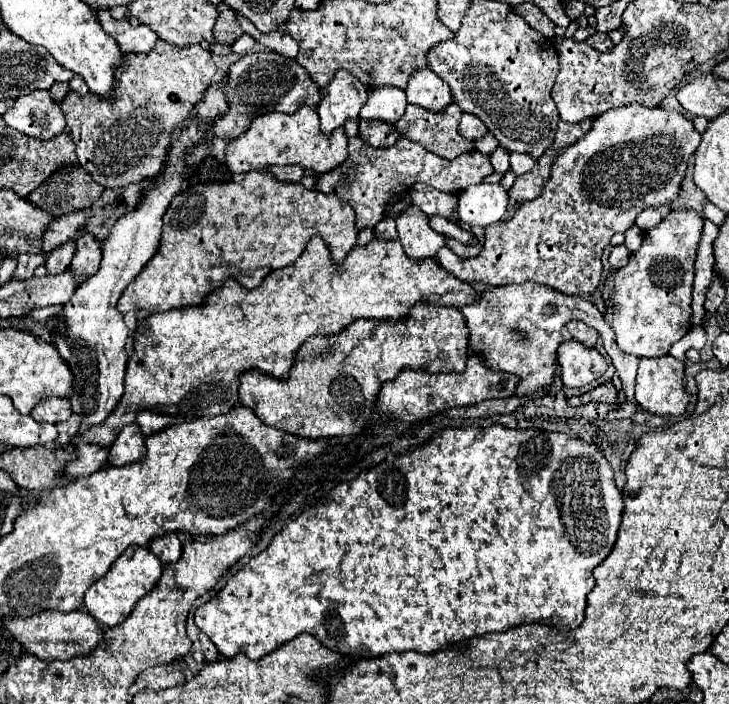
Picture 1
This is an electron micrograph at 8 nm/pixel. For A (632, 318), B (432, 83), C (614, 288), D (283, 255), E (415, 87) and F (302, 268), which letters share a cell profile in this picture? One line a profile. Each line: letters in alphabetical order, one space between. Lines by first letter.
A C
B E
D
F

